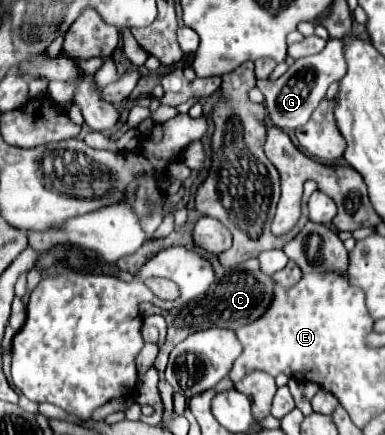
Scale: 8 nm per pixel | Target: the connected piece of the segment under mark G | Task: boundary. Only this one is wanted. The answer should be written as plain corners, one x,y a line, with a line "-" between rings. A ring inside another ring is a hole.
327,39
327,45
319,55
297,59
277,81
267,81
267,85
263,85
261,91
265,95
265,107
269,113
269,121
283,131
293,131
305,125
313,109
325,97
327,87
339,81
343,73
347,73
347,61
343,57
343,41

